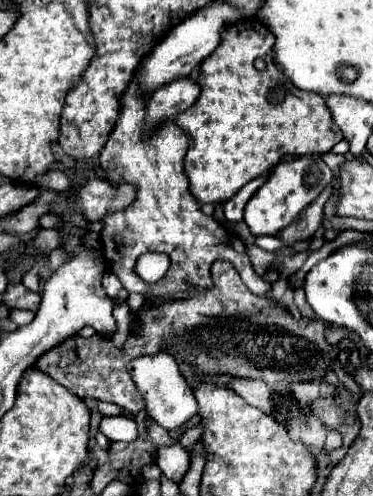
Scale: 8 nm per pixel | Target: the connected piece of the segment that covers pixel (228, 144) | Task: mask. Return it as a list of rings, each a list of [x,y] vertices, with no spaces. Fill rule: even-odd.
[[[243,18],[227,26],[221,34],[221,42],[211,56],[201,62],[199,86],[201,94],[197,102],[175,118],[175,124],[187,134],[189,150],[185,156],[185,172],[189,176],[189,190],[199,202],[227,202],[247,182],[257,176],[265,176],[285,156],[305,156],[329,152],[337,142],[343,140],[339,126],[335,126],[331,112],[327,110],[325,98],[317,92],[305,92],[293,86],[293,82],[273,62],[273,34],[257,20]],[[255,58],[265,60],[265,70],[253,66]]]

